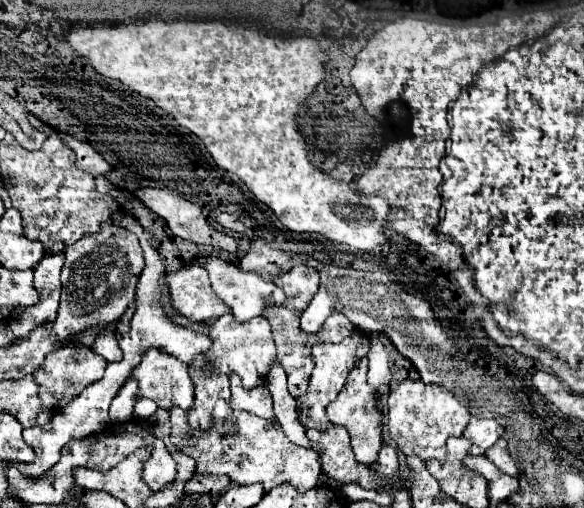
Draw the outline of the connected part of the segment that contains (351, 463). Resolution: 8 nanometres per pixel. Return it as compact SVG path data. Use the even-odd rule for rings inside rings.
M331 425L327 431L317 431L307 427L305 431L313 443L319 443L317 451L319 463L329 479L341 483L341 487L349 483L357 483L363 489L373 489L373 491L383 491L389 487L387 481L375 469L355 461L345 427Z

